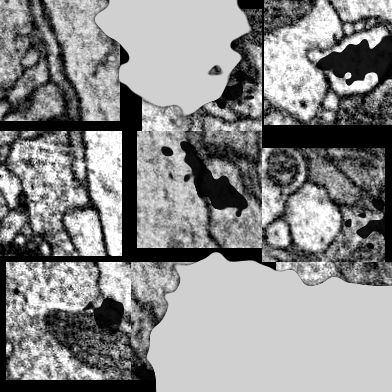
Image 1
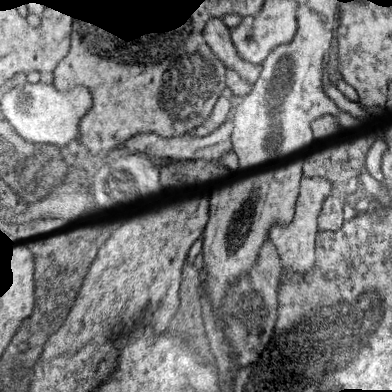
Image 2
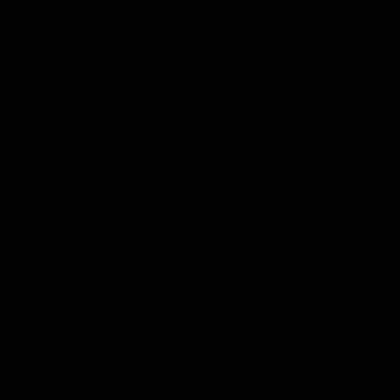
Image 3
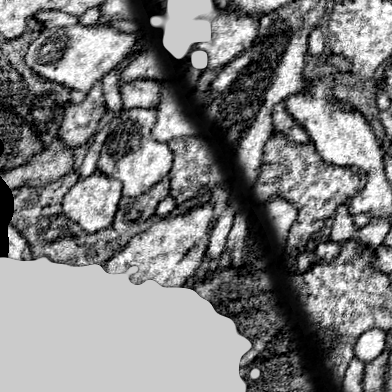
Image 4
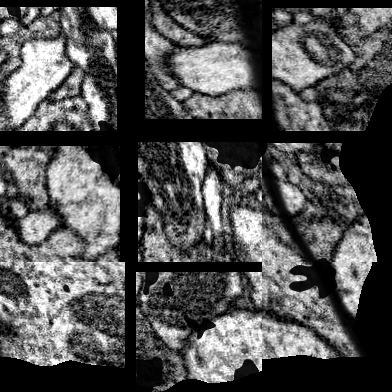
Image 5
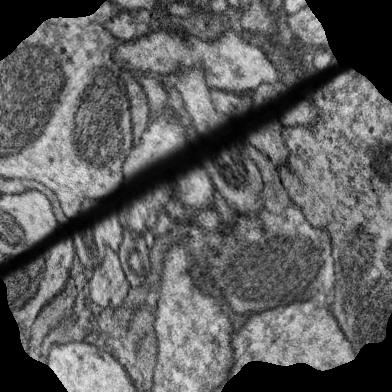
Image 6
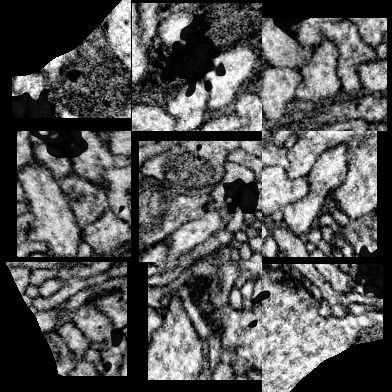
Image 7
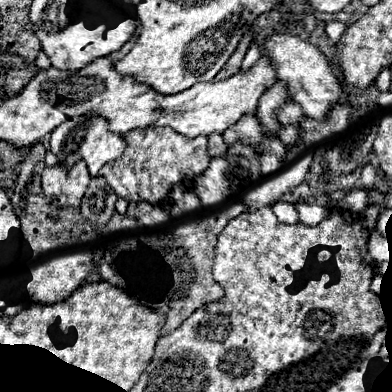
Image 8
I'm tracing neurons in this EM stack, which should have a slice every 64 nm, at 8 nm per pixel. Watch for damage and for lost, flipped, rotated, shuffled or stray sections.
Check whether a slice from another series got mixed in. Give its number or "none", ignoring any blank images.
7

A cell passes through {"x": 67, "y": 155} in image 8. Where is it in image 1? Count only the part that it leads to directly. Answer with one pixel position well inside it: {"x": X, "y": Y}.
{"x": 274, "y": 170}

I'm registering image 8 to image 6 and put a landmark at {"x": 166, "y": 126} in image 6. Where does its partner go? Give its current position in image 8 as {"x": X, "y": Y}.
{"x": 232, "y": 91}

